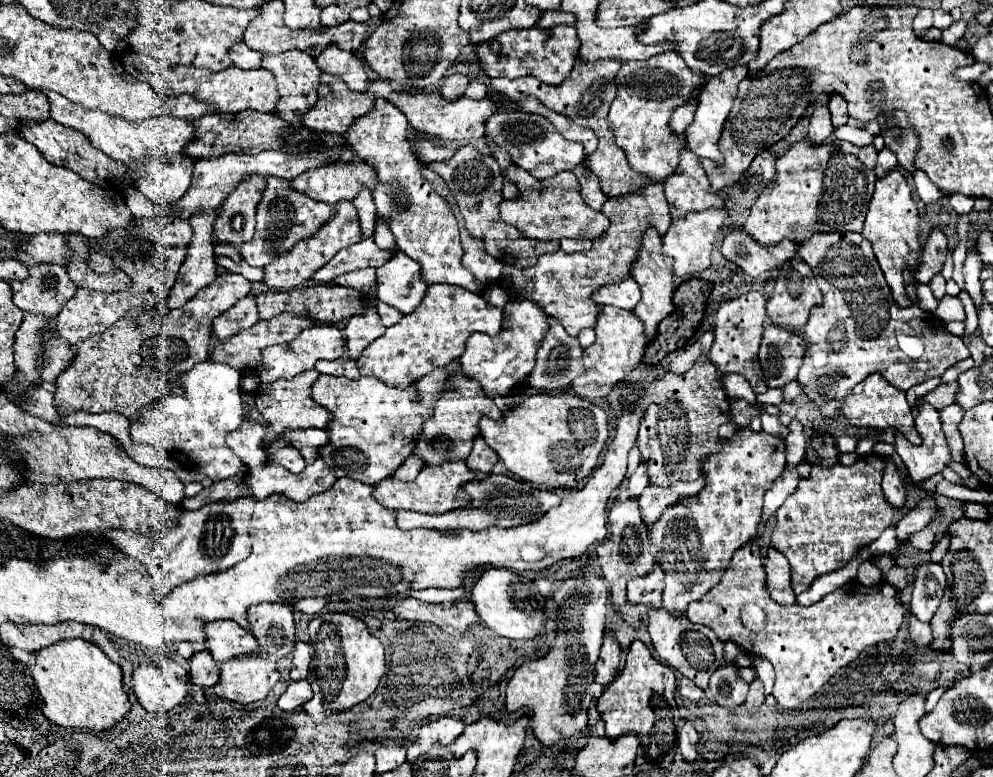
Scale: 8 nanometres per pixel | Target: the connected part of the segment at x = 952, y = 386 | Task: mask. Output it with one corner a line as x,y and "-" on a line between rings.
952,381
952,383
940,383
940,385
938,385
934,391
930,391
924,399
926,399
932,407
942,409
942,407
954,403
958,391
960,391
960,387
958,387
956,381

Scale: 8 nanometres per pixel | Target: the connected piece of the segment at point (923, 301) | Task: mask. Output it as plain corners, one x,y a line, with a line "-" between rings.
918,283
918,299
920,299
920,307
926,309
926,311
930,311
930,313
934,313
936,307
938,307
938,303
940,303
934,297
934,293
930,291
930,287
928,285
920,285
920,283

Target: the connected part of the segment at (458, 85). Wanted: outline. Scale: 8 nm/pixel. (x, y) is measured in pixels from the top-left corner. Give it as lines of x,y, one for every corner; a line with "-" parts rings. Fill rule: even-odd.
462,73
448,75
448,77
444,79
442,87
440,87
440,95
442,95
444,99
448,99
448,101
454,101
454,99
458,99
458,97
464,95
468,83
470,83
470,79
468,79
466,75
462,75

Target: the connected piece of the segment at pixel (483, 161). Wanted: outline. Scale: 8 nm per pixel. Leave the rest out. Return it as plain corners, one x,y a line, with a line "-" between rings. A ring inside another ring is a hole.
464,145
458,147
454,157
444,161
444,163
436,163
436,173
446,181
448,189
452,191
460,213
466,221
466,229
474,239
484,241
484,251
492,257
498,257
502,263
510,263
516,267
532,267
540,255
544,253
554,253
560,249
560,243
556,241
536,241
536,239
528,239
522,237
518,233
516,227
510,227
506,223
502,223
500,215
498,215
498,203
502,201
502,169
498,165
498,161
494,157
486,157
482,153
478,153
474,147

